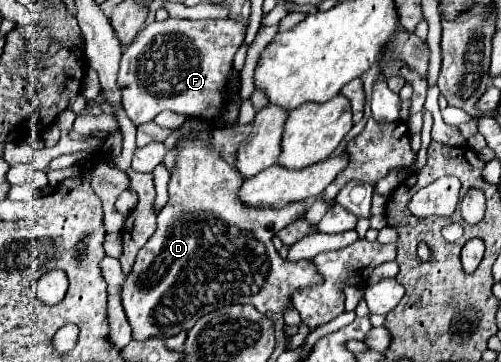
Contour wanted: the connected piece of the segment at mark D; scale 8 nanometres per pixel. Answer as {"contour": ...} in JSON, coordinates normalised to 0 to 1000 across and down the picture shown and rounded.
{"contour":[[[419,362],[379,373],[391,373],[391,390],[371,390],[371,378],[359,384],[351,461],[343,467],[335,511],[339,555],[315,588],[315,633],[275,699],[263,754],[251,765],[244,793],[244,843],[263,898],[267,936],[275,942],[303,925],[339,931],[359,914],[375,914],[403,870],[463,837],[499,837],[519,865],[539,859],[567,870],[583,843],[587,804],[643,782],[643,760],[631,749],[623,721],[563,715],[543,677],[547,644],[595,610],[595,599],[611,583],[611,561],[591,555],[563,577],[503,577],[499,566],[487,566],[475,555],[483,489],[455,450],[447,450],[431,412],[415,406]]]}

